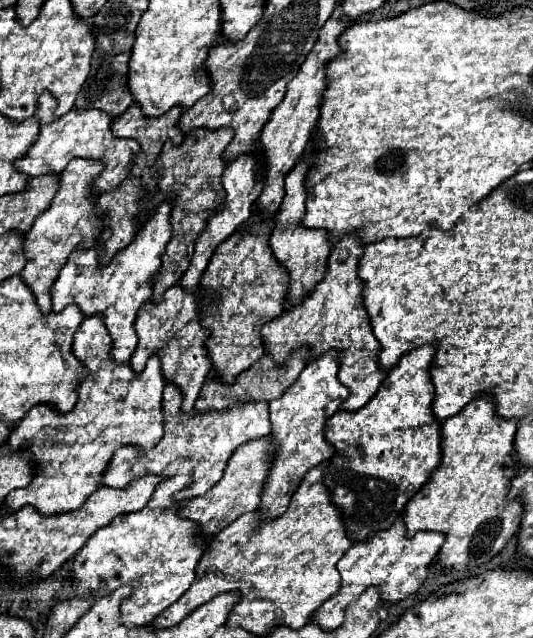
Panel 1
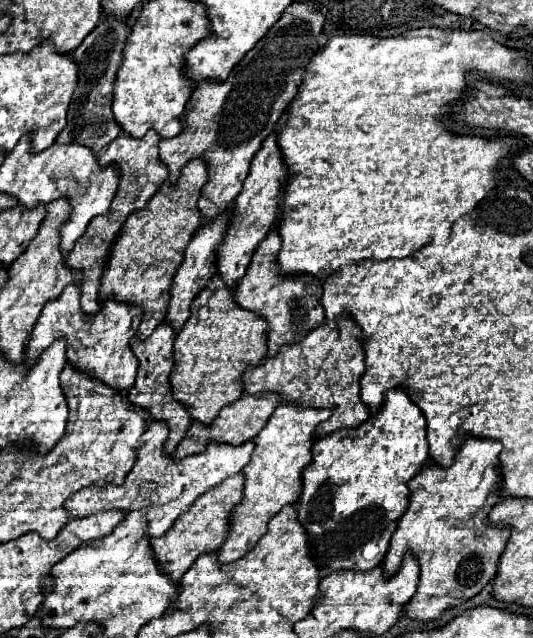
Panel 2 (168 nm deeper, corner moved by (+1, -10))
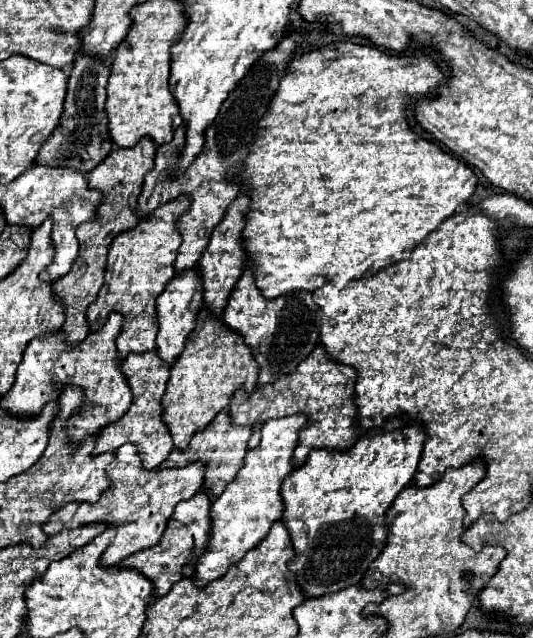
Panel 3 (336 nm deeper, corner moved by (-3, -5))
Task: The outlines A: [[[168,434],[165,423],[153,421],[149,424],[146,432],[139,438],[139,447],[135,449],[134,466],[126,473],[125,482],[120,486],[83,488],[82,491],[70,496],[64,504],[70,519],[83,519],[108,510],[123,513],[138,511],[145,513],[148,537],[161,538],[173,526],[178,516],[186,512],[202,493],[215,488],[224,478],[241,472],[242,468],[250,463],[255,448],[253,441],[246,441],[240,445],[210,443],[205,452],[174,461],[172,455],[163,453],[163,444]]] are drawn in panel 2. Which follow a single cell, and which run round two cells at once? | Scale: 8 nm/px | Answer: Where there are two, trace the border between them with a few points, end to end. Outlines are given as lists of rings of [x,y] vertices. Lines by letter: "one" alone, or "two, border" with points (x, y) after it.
A: one

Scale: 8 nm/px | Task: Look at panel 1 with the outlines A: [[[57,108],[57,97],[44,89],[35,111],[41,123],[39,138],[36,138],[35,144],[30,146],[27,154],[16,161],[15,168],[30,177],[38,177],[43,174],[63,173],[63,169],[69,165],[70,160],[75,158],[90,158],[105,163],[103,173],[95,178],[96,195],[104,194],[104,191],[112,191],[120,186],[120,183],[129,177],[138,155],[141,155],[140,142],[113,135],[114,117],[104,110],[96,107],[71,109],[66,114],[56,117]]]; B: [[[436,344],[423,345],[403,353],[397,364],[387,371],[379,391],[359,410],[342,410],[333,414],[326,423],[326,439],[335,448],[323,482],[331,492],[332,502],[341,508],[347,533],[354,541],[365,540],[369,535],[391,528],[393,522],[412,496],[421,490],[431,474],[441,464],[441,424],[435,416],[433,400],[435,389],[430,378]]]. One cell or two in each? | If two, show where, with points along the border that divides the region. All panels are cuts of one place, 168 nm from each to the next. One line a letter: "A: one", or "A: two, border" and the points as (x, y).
A: one
B: one

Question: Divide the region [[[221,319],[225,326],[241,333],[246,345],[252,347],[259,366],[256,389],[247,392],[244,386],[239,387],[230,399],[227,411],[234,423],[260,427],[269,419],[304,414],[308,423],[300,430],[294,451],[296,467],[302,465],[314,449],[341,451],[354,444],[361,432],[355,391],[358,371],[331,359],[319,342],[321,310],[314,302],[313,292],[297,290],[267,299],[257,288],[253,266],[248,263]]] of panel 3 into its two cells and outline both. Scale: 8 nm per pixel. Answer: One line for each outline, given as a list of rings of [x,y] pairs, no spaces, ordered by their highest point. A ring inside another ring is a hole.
[[[249,263],[242,272],[238,283],[236,283],[236,287],[232,290],[221,319],[224,321],[225,326],[241,333],[246,345],[252,347],[254,359],[256,359],[259,366],[258,384],[274,383],[276,379],[295,371],[298,364],[306,359],[308,354],[314,350],[315,345],[319,343],[321,310],[314,302],[313,292],[297,290],[285,293],[277,298],[267,299],[257,288],[253,266]]]
[[[319,342],[289,375],[276,379],[274,383],[257,384],[251,392],[247,392],[244,386],[239,387],[232,395],[227,411],[234,423],[255,427],[260,427],[269,419],[304,414],[308,423],[300,430],[298,446],[293,455],[297,467],[306,461],[307,455],[314,449],[341,451],[351,447],[358,439],[361,428],[358,424],[356,379],[356,368],[331,359],[322,342]]]

